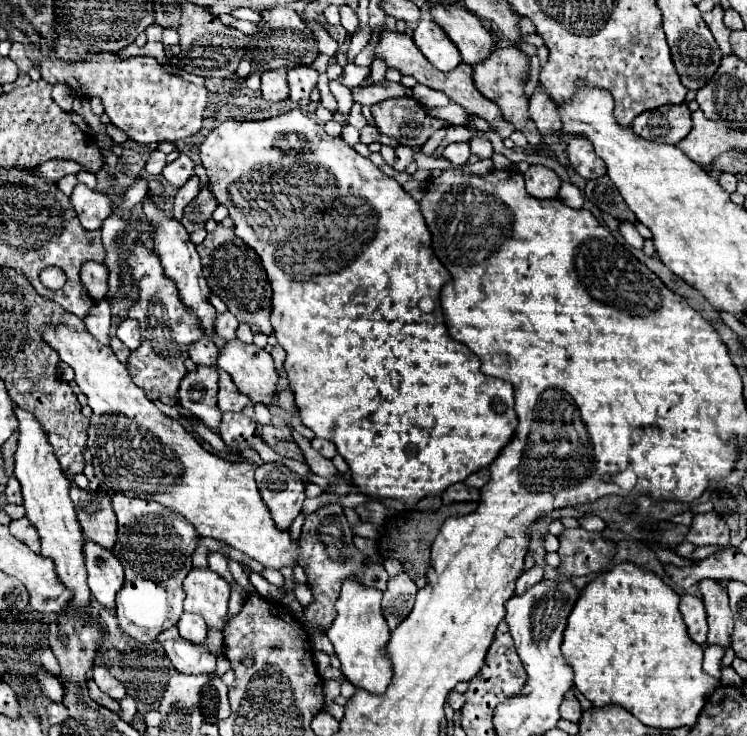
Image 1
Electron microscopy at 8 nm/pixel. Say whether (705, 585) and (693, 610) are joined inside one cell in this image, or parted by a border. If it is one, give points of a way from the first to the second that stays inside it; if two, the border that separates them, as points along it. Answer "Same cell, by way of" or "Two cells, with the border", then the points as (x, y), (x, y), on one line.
Two cells, with the border (701, 598), (707, 612), (707, 623), (709, 626), (707, 643)

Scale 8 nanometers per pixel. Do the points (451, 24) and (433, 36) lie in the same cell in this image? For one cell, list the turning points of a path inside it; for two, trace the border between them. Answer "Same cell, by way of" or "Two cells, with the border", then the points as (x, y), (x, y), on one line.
Two cells, with the border (434, 21), (444, 30), (446, 36), (454, 42), (461, 54), (463, 63)

